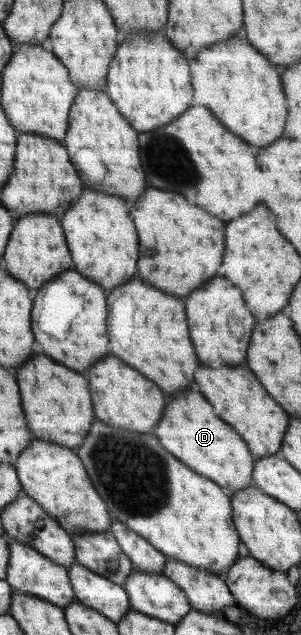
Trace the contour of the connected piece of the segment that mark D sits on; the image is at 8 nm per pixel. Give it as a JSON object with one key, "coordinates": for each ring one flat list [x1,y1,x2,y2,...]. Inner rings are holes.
{"coordinates":[[191,389,175,393,162,411,153,434,163,449,181,463,185,463,189,469,193,469,193,472,201,473,203,477,225,489,228,495,253,485,252,471,255,459,251,457,247,445,235,430,221,419,217,419,211,405,201,397,201,393,195,393]]}

